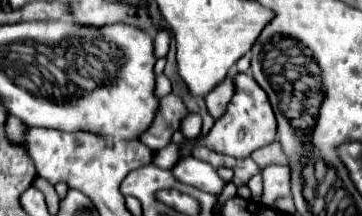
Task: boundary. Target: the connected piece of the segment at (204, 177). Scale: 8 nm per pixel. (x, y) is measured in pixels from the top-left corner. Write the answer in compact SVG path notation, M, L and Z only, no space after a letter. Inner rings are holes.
M195 157L179 159L171 171L173 171L177 181L191 185L191 187L197 187L197 189L211 193L211 195L215 195L215 193L219 195L225 187L225 181L217 175L217 171L209 163L199 161Z

